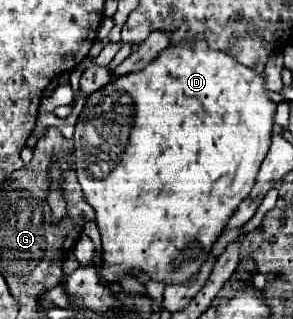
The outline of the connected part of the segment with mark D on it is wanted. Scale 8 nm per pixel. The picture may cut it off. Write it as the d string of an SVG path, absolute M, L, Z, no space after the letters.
M204 35L192 37L192 43L188 39L178 45L168 45L154 61L150 61L142 71L134 71L128 75L120 75L114 79L114 83L104 85L100 91L94 91L86 97L84 109L76 123L74 133L74 163L78 181L82 185L86 201L96 211L96 223L102 235L102 277L106 281L118 281L126 271L134 273L148 273L152 279L162 281L164 285L172 281L184 283L200 269L200 265L206 261L212 243L220 237L224 223L232 217L232 211L242 203L242 199L248 197L248 191L256 183L256 175L260 169L262 159L268 153L272 133L274 133L274 115L276 115L276 103L268 97L266 89L266 75L260 75L256 69L246 67L236 61L228 51L216 51L210 49Z

